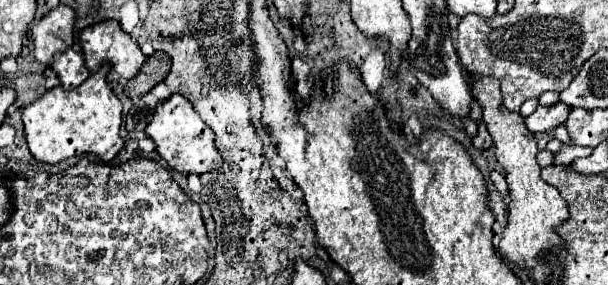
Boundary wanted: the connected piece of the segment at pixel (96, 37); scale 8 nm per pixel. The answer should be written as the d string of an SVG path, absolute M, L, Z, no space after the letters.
M104 20L104 22L98 22L94 26L88 26L84 28L80 34L80 44L82 44L82 52L84 52L84 60L86 60L86 66L90 72L96 72L102 64L110 64L110 72L108 72L108 84L110 88L116 92L118 100L124 104L124 112L130 110L132 102L130 98L124 96L124 84L138 74L140 66L144 64L146 56L140 52L138 44L130 38L130 34L126 34L120 24L116 20Z

